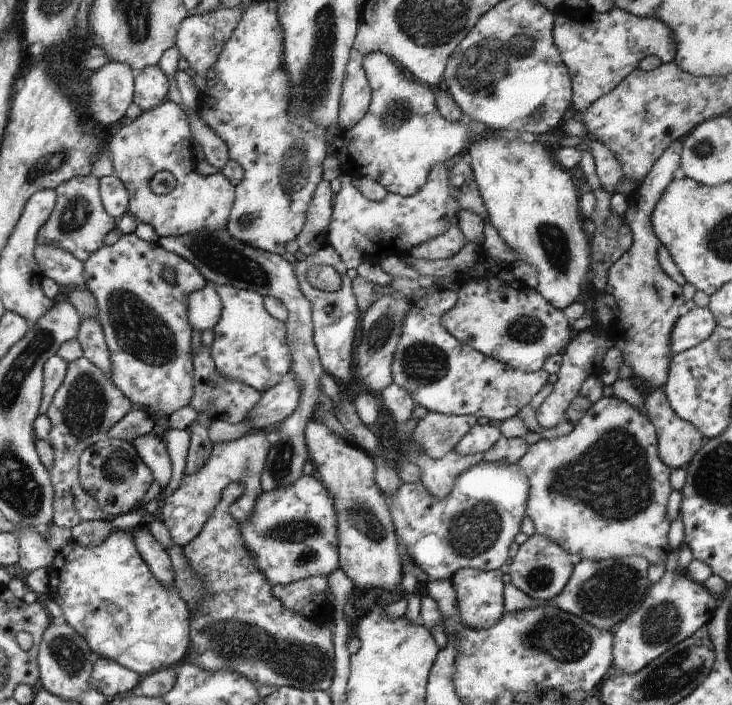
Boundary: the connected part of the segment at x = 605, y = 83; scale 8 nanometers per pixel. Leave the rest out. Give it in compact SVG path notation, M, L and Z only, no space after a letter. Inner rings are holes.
M561 7L554 13L553 36L556 48L568 68L571 81L573 98L569 115L579 116L580 112L586 112L590 104L594 104L598 98L606 96L610 90L614 90L630 72L639 67L640 60L646 56L656 56L662 63L670 63L676 58L676 40L668 24L656 20L656 18L638 18L613 7L610 12L596 13L591 7L584 9L571 9Z

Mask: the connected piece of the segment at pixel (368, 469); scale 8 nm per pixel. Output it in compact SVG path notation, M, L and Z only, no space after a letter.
M310 420L305 427L305 442L309 453L309 459L315 466L315 474L320 482L326 486L328 494L334 500L334 510L338 518L338 555L340 569L352 580L354 586L362 592L370 592L375 588L387 591L397 591L406 596L409 589L402 585L402 574L404 564L402 564L402 552L400 552L400 542L390 520L390 510L380 494L380 490L374 482L374 464L359 447L344 442L342 438L334 436L330 428Z

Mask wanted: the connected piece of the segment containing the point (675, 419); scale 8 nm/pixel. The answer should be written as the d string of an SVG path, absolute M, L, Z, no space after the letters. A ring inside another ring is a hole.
M663 388L652 390L644 406L656 430L660 460L673 470L686 468L704 444L701 433L674 413Z

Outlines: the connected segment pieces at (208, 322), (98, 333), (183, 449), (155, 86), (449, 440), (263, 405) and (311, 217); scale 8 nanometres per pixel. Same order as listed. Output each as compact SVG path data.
M209 284L188 294L188 322L194 331L202 333L214 329L220 321L222 310L222 302Z
M81 318L81 320L77 340L82 348L83 357L90 360L96 368L100 368L104 372L104 376L110 379L112 376L110 350L106 345L101 325L95 318Z
M181 429L167 430L163 439L166 442L169 458L172 462L171 481L164 489L165 495L168 497L179 487L185 474L191 440L189 431Z
M148 66L140 72L136 72L133 102L143 112L156 108L167 98L170 86L168 79L159 66Z
M428 412L422 420L418 420L412 438L428 456L442 458L444 454L455 450L460 440L475 425L477 419L471 415Z
M288 374L281 382L262 393L261 400L248 412L244 422L248 422L251 431L269 430L272 424L283 422L296 410L300 400L300 386L296 384L294 376Z
M328 181L320 182L313 193L308 212L306 212L304 230L295 240L299 251L306 257L328 246L328 228L332 220L334 196Z

